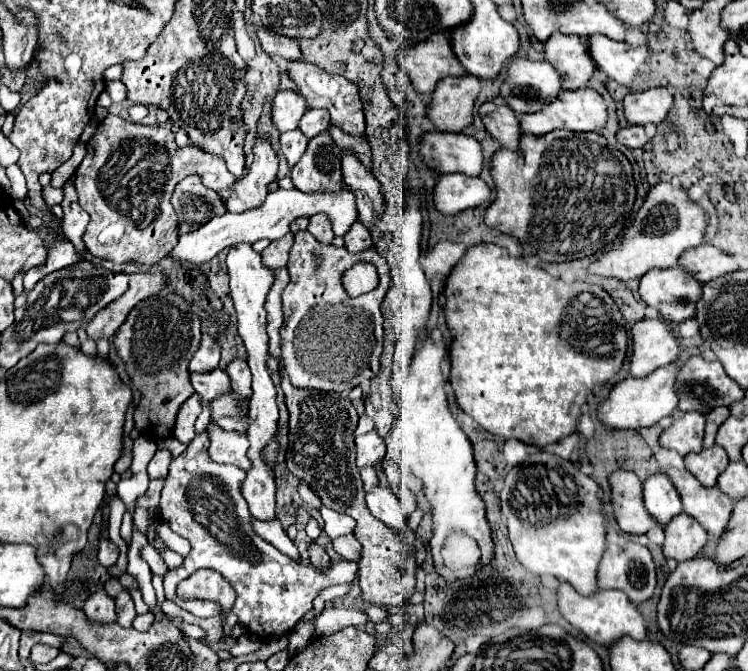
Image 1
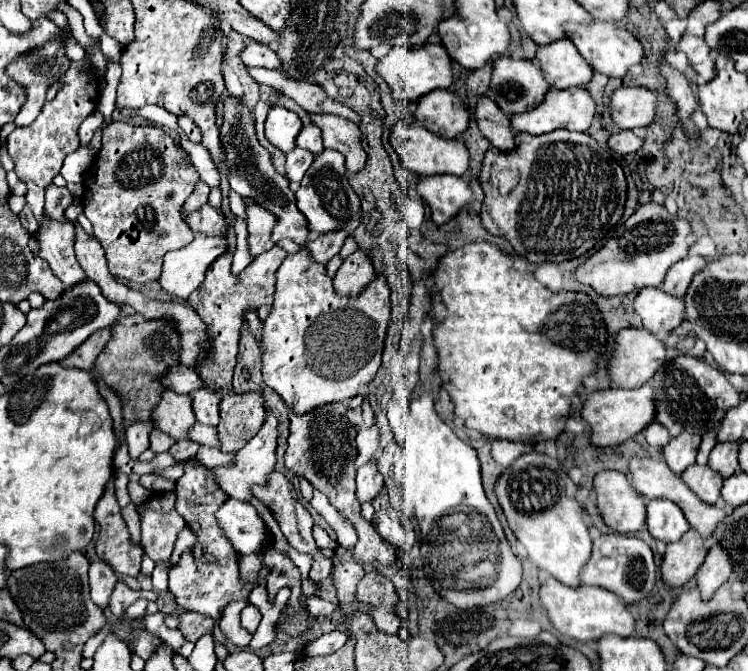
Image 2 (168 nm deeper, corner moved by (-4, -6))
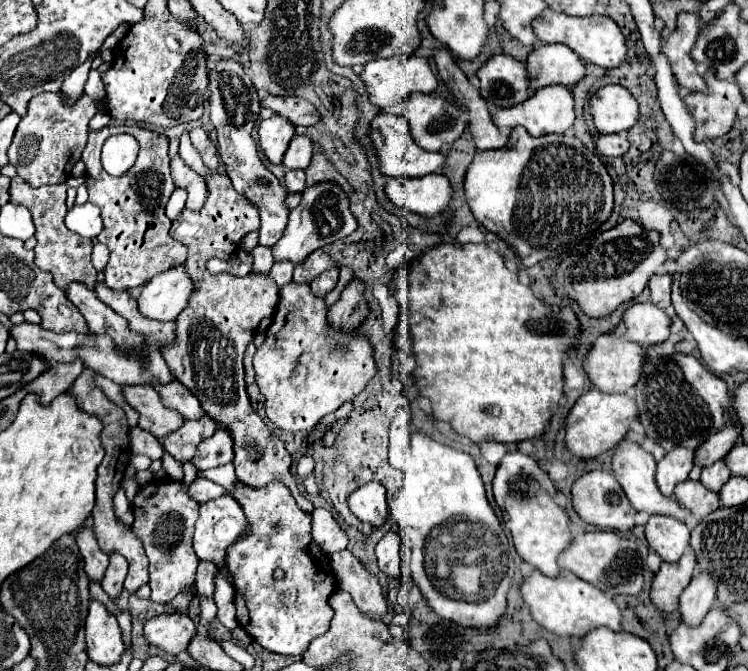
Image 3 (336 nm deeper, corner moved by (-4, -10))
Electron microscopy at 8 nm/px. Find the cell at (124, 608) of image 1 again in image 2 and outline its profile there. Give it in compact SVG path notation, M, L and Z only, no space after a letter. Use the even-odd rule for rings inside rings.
M118 579L116 587L114 587L112 595L110 595L110 605L108 605L108 609L110 609L116 617L122 617L124 611L126 611L138 597L146 597L149 601L155 602L159 594L152 591L132 591L132 589L128 589L128 587Z

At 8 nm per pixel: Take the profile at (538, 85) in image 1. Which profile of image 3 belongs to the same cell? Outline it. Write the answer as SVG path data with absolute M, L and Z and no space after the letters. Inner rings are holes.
M506 53L490 57L478 71L478 79L480 93L490 109L514 107L532 95L526 65Z

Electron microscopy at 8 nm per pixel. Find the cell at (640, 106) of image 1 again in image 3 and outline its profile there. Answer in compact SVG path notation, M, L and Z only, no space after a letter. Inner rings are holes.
M622 85L600 87L590 101L590 113L600 133L628 131L638 119L640 109L634 95Z

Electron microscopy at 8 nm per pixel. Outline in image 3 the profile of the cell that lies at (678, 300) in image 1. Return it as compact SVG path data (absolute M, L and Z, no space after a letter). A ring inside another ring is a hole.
M652 301L634 303L632 307L628 307L624 313L624 323L626 323L626 339L636 343L654 345L670 337L672 321L666 315L666 311L656 307Z

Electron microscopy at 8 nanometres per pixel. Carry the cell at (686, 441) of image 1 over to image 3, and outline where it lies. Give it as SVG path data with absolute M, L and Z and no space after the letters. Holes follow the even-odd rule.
M674 447L664 455L662 461L658 461L656 469L656 483L664 495L672 495L674 487L688 479L690 469L694 467L694 451L688 447Z

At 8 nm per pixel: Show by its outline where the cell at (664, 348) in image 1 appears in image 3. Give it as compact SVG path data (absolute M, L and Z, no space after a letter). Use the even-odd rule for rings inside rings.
M600 335L594 341L590 353L586 355L584 369L586 369L592 385L598 387L600 391L604 391L604 393L626 393L644 375L642 367L646 363L646 351L648 351L648 347L644 347L640 343L634 343L634 341L628 341L622 337L614 337L614 335Z

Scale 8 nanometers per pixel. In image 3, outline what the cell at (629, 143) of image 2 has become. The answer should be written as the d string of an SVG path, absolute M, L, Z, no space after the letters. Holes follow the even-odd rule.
M624 131L614 135L600 135L596 139L596 149L604 157L622 157L630 149L630 141Z

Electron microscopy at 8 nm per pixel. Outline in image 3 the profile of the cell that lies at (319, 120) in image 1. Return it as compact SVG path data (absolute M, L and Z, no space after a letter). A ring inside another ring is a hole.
M294 135L290 141L290 147L284 155L284 169L306 169L314 155L314 143L308 139L308 135Z

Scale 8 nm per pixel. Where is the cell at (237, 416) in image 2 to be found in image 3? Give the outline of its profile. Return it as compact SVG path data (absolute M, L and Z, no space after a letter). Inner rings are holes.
M218 425L216 433L210 439L204 439L204 443L200 443L196 459L192 459L196 469L220 467L232 461L234 461L234 437L224 425Z

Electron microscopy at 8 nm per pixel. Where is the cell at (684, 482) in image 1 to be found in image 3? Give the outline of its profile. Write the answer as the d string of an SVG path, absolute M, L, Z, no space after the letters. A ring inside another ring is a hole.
M622 441L616 451L614 451L614 459L612 459L612 469L614 469L614 477L618 479L618 483L622 485L630 505L636 511L644 511L644 513L660 513L660 515L672 515L680 521L684 521L686 517L692 517L692 513L688 509L684 509L684 505L680 505L674 497L664 497L656 485L656 461L650 453L646 453L640 445L632 443L632 441Z

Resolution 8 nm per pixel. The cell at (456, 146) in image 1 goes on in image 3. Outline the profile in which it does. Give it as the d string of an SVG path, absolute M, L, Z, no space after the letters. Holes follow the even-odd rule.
M378 115L372 123L372 133L374 133L374 147L380 157L380 171L388 177L424 177L430 173L438 173L444 167L444 153L440 151L426 151L420 145L414 143L414 137L408 129L408 123L404 117L396 115Z

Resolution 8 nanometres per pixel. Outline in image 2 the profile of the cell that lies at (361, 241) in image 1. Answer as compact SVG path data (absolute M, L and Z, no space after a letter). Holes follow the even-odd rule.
M356 251L338 269L338 273L334 277L334 291L338 295L348 295L348 297L358 295L366 289L366 285L374 277L376 277L376 273L374 273L370 259L362 251Z

